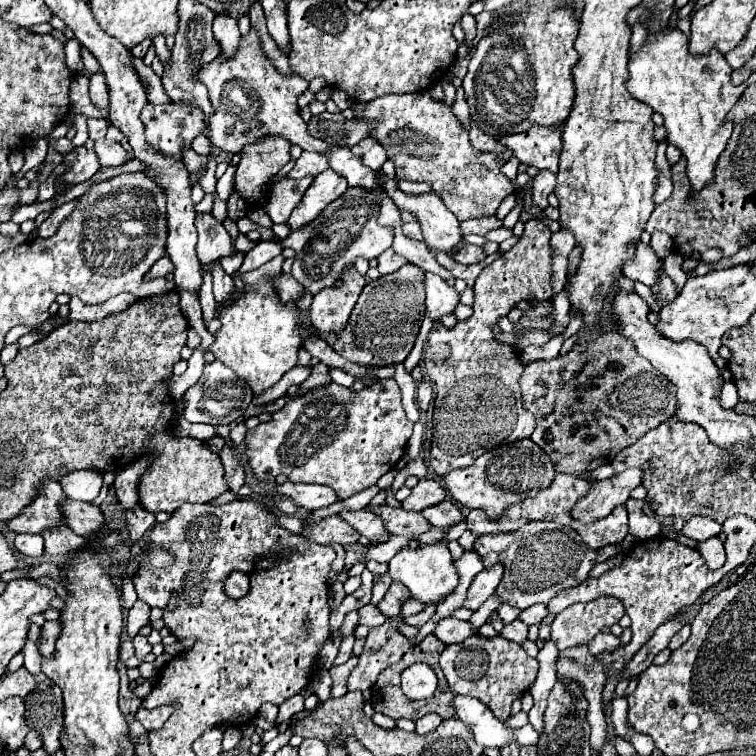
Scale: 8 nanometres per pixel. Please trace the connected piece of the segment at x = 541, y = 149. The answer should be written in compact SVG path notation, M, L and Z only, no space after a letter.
M532 126L526 132L504 136L500 142L508 146L522 164L536 166L538 170L548 168L556 174L560 162L560 150L562 150L560 136L562 136L560 128Z

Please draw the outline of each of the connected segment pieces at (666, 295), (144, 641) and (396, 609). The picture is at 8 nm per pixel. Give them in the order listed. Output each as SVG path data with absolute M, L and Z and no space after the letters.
M662 274L662 280L660 280L658 286L652 286L652 292L656 294L656 298L658 298L664 306L666 306L668 302L672 302L672 300L678 296L676 286L672 284L672 280L670 280L666 274Z
M140 634L132 638L132 644L134 644L134 648L136 648L136 658L144 658L144 656L152 650L148 638L146 638L146 636L140 636Z
M392 582L392 586L388 588L386 596L382 598L382 602L378 604L378 608L382 610L382 614L386 616L398 616L400 614L400 606L402 602L410 598L410 592L406 590L406 586L398 584L398 582Z

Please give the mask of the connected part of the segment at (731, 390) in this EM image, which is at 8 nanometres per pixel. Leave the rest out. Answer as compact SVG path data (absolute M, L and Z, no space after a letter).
M726 382L726 384L722 386L720 404L722 404L724 408L734 408L738 402L740 402L740 400L738 400L738 392L736 392L736 386L734 386L734 382Z

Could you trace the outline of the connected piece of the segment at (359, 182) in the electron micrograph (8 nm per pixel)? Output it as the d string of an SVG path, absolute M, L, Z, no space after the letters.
M346 146L344 148L334 148L330 152L330 168L336 174L344 176L350 186L364 186L364 188L374 188L376 190L374 170L364 166L360 158L352 156L350 148L346 148Z

